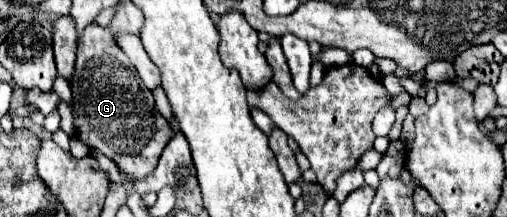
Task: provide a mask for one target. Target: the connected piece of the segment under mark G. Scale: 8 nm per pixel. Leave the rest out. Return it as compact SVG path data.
M90 24L84 28L82 36L78 36L76 66L70 78L70 88L78 140L112 158L130 182L144 180L152 174L164 146L174 138L176 130L154 108L152 92L142 84L142 78L134 72L134 66L116 46L106 28Z

